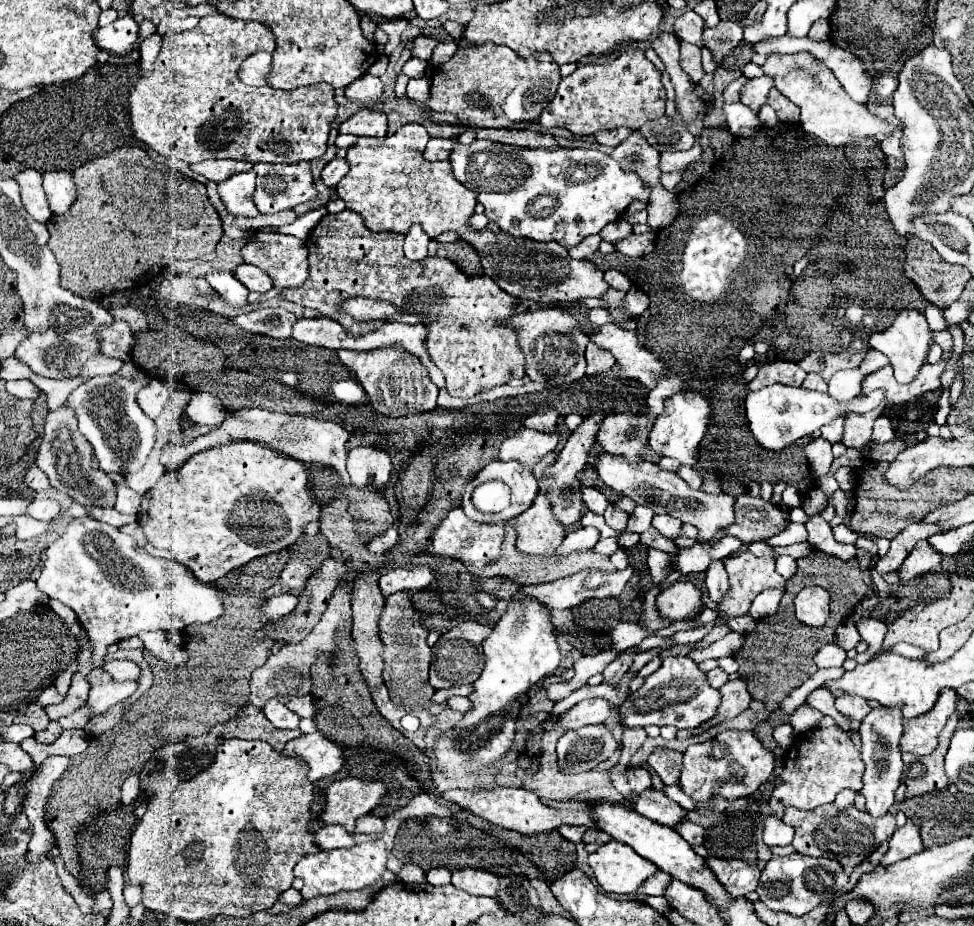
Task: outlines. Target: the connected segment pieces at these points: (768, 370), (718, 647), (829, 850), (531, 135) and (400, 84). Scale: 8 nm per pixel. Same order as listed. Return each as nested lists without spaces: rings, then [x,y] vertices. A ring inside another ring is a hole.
[[[769,362],[763,364],[759,374],[749,382],[749,390],[761,390],[769,384],[781,382],[787,386],[801,386],[807,372],[801,370],[795,362]]]
[[[729,632],[727,636],[723,636],[721,640],[713,642],[709,648],[703,648],[703,650],[695,650],[695,652],[689,652],[689,656],[695,660],[695,662],[703,662],[707,658],[725,658],[725,656],[735,656],[737,650],[741,648],[743,644],[743,636],[737,634],[737,632]]]
[[[833,802],[815,810],[797,810],[791,806],[785,810],[783,820],[795,828],[793,846],[799,854],[835,858],[843,864],[845,870],[851,870],[857,864],[861,864],[871,852],[879,848],[881,842],[887,842],[897,830],[897,820],[893,814],[875,818],[867,810],[859,810],[857,806],[839,810]]]
[[[477,128],[477,138],[487,138],[503,144],[515,146],[531,146],[531,148],[551,148],[555,146],[555,138],[549,132],[533,132],[533,130],[493,130],[493,128]]]
[[[399,74],[396,80],[396,84],[394,87],[395,94],[398,98],[406,100],[408,103],[416,105],[416,102],[413,102],[412,100],[409,100],[406,96],[406,88],[407,88],[407,82],[409,82],[409,78],[405,76],[405,74]]]

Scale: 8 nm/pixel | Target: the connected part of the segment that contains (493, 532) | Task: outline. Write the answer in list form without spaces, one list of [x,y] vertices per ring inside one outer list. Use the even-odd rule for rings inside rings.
[[[461,508],[451,510],[433,536],[433,548],[439,558],[455,560],[457,554],[461,554],[461,564],[465,566],[477,564],[477,568],[493,564],[501,554],[501,544],[503,544],[503,524],[479,524],[475,520],[469,520],[461,512]]]

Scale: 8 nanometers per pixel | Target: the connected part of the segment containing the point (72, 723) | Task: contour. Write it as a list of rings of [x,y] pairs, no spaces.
[[[81,704],[75,712],[71,712],[69,716],[63,716],[63,718],[59,720],[61,728],[65,728],[65,730],[85,728],[87,722],[89,722],[89,706],[87,706],[87,704]]]

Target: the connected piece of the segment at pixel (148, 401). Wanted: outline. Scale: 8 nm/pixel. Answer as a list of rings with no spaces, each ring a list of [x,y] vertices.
[[[153,378],[153,380],[137,394],[137,402],[139,402],[141,410],[143,410],[149,418],[157,420],[159,414],[163,412],[165,404],[167,404],[167,400],[171,398],[171,392],[176,389],[175,385],[178,386],[178,383],[171,382],[171,380],[169,380],[169,382],[163,382],[163,380]]]

